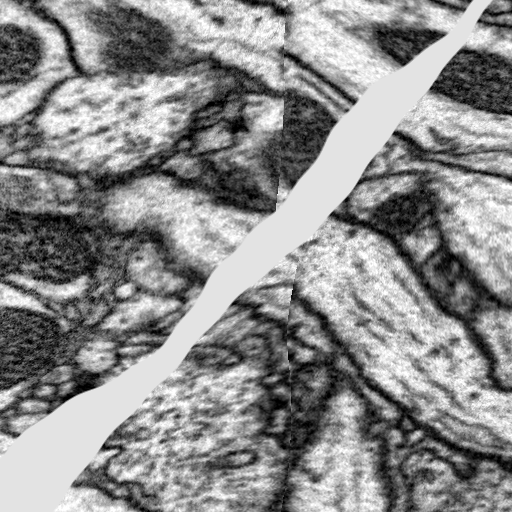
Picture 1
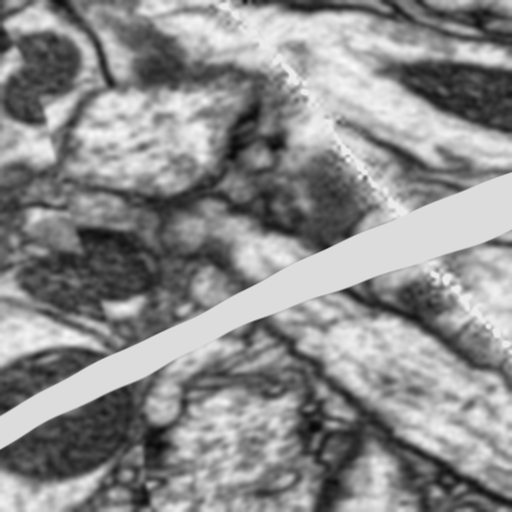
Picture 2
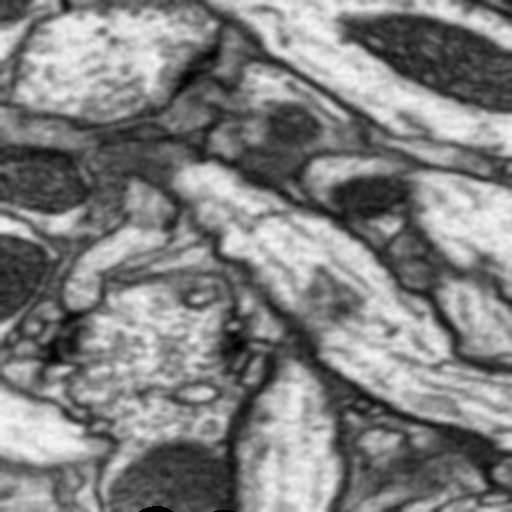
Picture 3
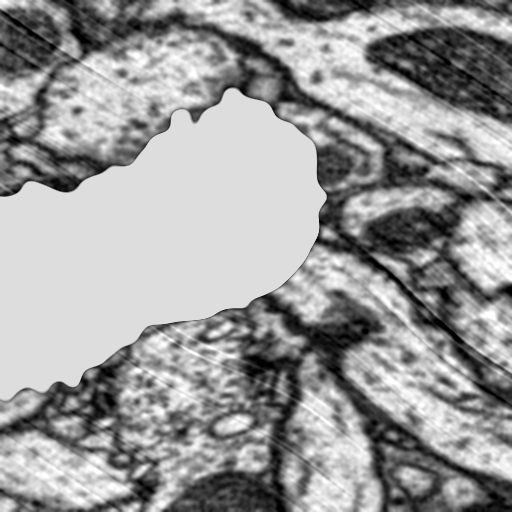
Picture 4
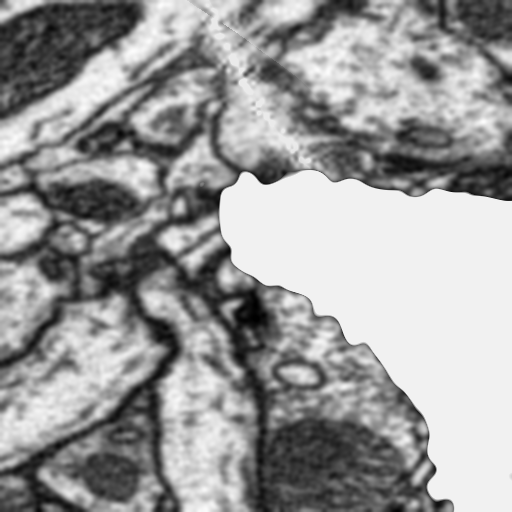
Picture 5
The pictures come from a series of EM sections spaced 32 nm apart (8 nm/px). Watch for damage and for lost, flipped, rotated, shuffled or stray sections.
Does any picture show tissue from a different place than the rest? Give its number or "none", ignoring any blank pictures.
none

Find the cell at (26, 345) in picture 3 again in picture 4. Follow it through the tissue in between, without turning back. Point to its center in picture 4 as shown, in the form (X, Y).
(73, 404)

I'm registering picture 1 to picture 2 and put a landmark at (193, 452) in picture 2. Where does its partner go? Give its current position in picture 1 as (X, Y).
(148, 420)

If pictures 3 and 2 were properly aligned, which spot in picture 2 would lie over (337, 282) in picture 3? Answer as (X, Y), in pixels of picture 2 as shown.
(408, 370)

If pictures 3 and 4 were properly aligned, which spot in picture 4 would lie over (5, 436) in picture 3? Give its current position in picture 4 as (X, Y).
(56, 488)

